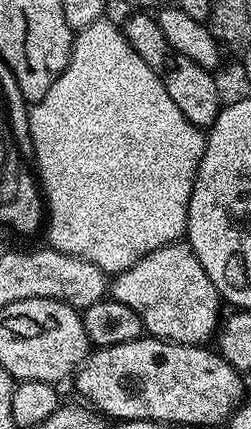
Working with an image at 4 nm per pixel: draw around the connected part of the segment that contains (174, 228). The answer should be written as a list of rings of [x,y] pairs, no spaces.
[[[105,18],[94,22],[90,26],[79,29],[75,33],[70,44],[68,65],[60,69],[60,76],[50,86],[50,90],[44,92],[41,100],[35,101],[30,108],[30,134],[32,135],[32,150],[35,171],[38,173],[39,183],[42,185],[42,196],[46,201],[46,224],[48,220],[48,240],[51,247],[66,253],[67,256],[77,256],[94,266],[98,266],[106,274],[125,272],[130,266],[134,266],[146,254],[158,250],[167,244],[177,243],[188,231],[188,207],[190,206],[190,194],[194,186],[196,171],[200,165],[200,159],[204,157],[205,133],[195,128],[174,106],[174,98],[166,94],[166,86],[160,81],[160,76],[138,58],[134,46],[123,34],[119,27],[116,28]]]

